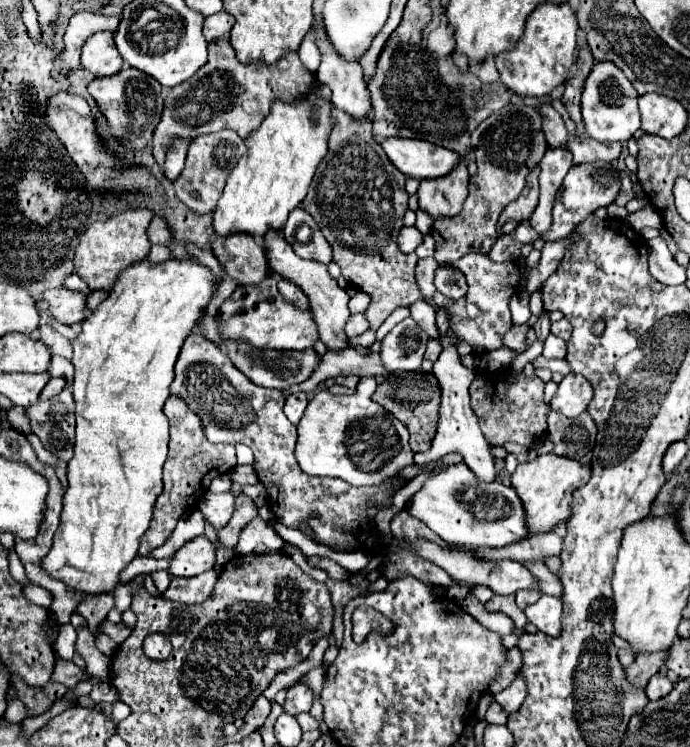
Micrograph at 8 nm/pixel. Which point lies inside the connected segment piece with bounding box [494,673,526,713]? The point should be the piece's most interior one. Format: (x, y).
(511, 699)

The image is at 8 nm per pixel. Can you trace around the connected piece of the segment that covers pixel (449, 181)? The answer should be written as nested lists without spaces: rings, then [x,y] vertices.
[[[460,159],[458,167],[444,175],[442,179],[424,179],[418,187],[418,203],[420,209],[430,213],[434,219],[440,215],[458,215],[462,203],[468,195],[468,169],[464,159]]]

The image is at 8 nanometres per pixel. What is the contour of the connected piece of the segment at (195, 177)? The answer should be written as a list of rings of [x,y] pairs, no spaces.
[[[222,129],[210,135],[200,135],[192,141],[190,149],[188,149],[188,157],[186,157],[186,167],[182,171],[182,177],[178,177],[172,185],[176,189],[178,199],[194,213],[204,215],[204,213],[212,213],[216,207],[216,201],[222,195],[226,177],[230,173],[230,169],[236,165],[236,161],[246,153],[246,141],[230,129]]]

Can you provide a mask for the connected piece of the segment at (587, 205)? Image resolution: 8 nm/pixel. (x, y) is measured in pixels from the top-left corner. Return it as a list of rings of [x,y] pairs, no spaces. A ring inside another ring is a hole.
[[[594,161],[594,163],[574,165],[568,171],[568,175],[564,177],[560,191],[556,193],[554,213],[552,213],[552,219],[554,219],[552,229],[542,239],[544,241],[558,241],[558,239],[570,235],[578,227],[578,223],[582,223],[582,219],[592,215],[592,211],[596,211],[600,207],[608,207],[610,203],[614,203],[618,191],[620,191],[620,177],[618,177],[618,169],[612,163]]]

